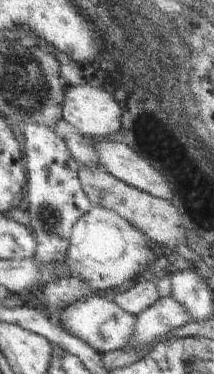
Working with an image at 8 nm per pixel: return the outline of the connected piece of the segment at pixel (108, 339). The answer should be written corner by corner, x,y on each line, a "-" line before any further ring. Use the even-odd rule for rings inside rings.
97,295
91,296
87,301
75,302
64,308
59,317
62,319
63,329
67,329
71,335
81,338
96,352
103,354
126,347
135,333
137,321
136,315
119,307
113,300

